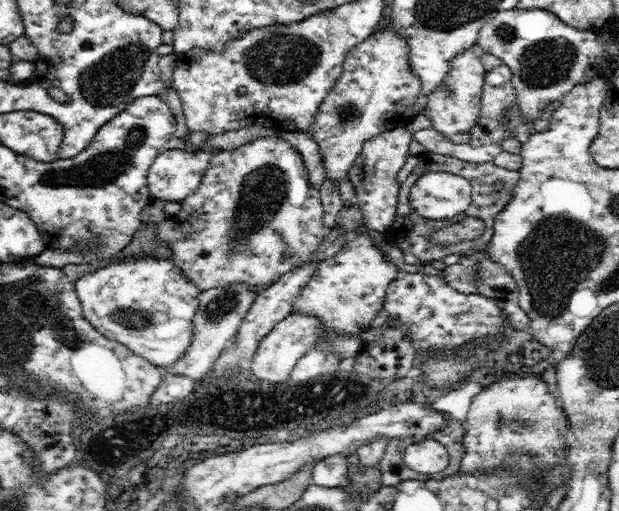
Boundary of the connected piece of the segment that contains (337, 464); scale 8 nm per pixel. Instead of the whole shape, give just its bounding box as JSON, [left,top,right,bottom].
[312,455,354,487]

